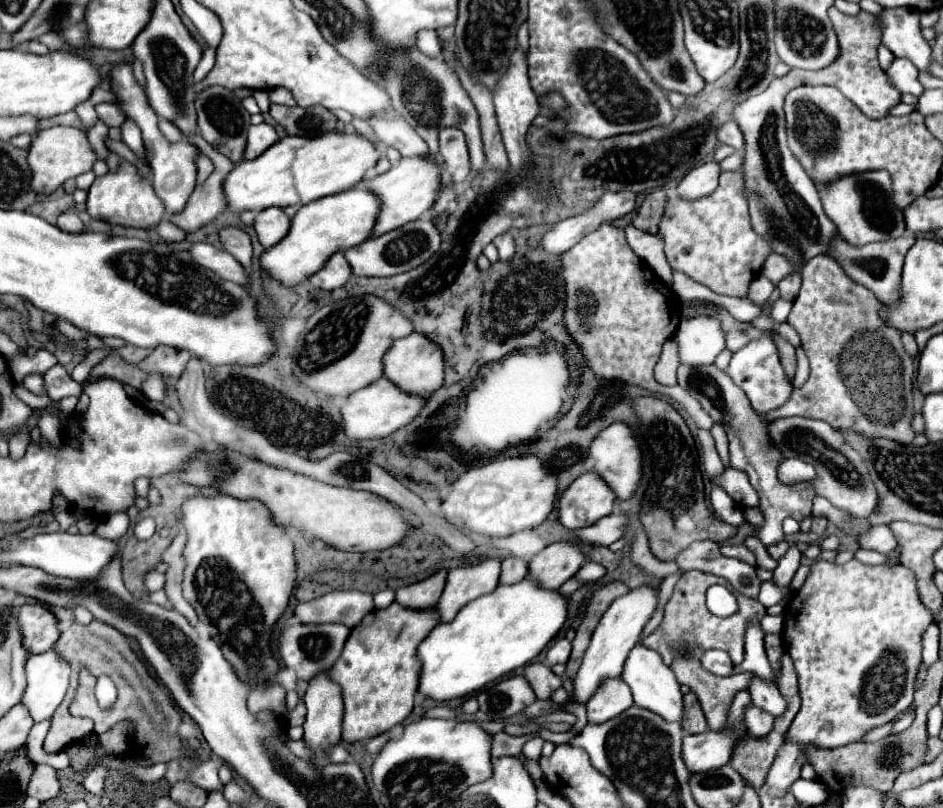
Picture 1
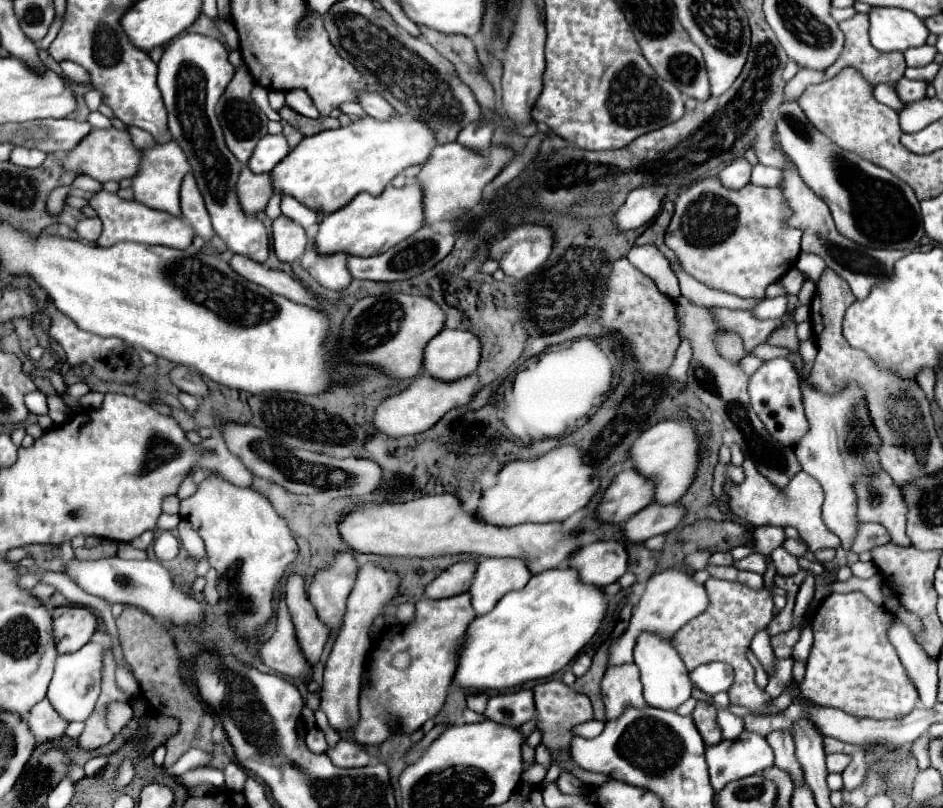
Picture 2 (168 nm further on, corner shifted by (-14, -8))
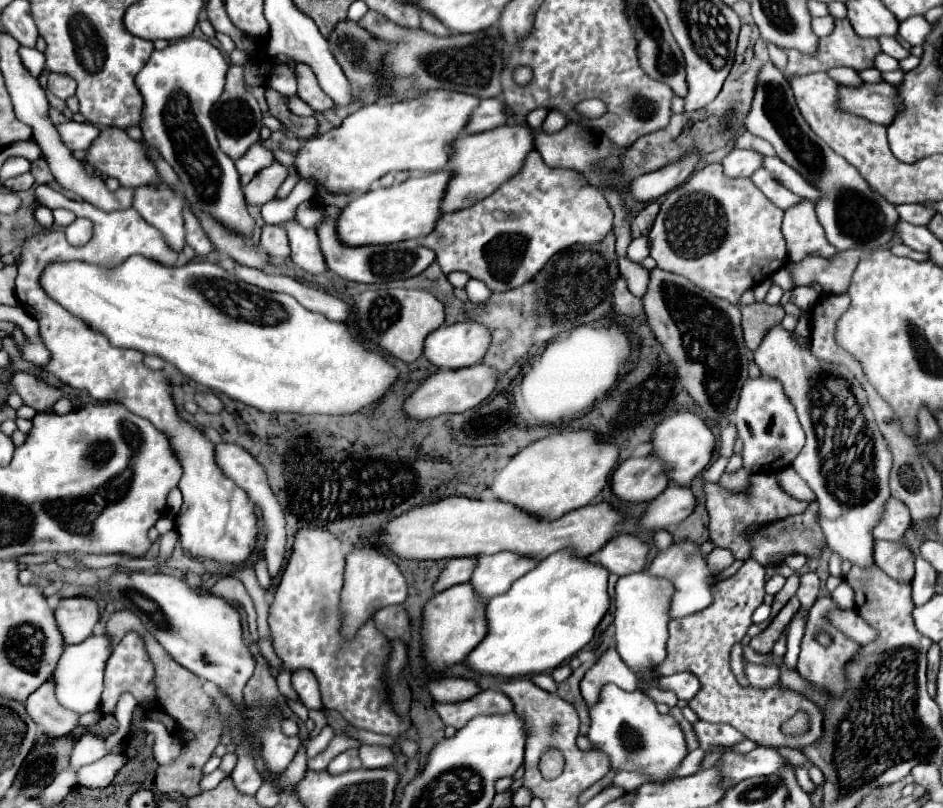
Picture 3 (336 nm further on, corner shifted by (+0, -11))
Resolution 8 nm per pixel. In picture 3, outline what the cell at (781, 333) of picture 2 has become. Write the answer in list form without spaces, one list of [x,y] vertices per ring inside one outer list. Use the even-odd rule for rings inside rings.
[[[748,304],[742,306],[742,328],[744,328],[744,340],[750,350],[756,350],[766,332],[772,330],[780,320],[784,318],[784,308],[778,306],[768,306],[768,304]]]

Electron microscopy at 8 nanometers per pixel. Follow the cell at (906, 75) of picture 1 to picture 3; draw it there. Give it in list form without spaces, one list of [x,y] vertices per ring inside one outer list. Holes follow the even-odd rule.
[[[880,38],[880,46],[882,46],[882,50],[886,52],[886,54],[890,54],[892,58],[896,58],[896,60],[904,60],[906,56],[910,56],[910,52],[908,52],[908,48],[902,44],[902,42],[898,42],[896,38]]]

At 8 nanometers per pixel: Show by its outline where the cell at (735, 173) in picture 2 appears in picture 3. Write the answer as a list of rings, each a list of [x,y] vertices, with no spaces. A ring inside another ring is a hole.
[[[734,148],[724,160],[722,160],[722,168],[724,174],[728,178],[746,178],[752,176],[762,164],[762,156],[752,152],[752,150],[740,150]]]

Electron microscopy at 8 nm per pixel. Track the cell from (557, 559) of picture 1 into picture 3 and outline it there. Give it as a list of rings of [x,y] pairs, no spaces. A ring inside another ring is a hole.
[[[618,534],[612,540],[608,540],[604,548],[586,556],[586,560],[590,560],[592,564],[600,564],[612,574],[626,576],[644,570],[648,550],[650,544],[642,542],[640,538],[630,534]]]

